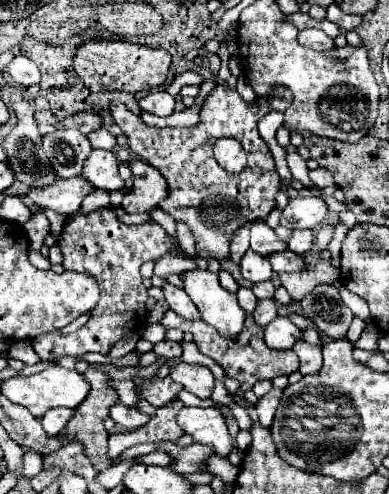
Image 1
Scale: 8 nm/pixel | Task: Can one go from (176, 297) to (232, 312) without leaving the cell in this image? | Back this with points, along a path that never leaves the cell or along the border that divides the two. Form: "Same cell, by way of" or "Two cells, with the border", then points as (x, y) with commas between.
Two cells, with the border (183, 287), (195, 303), (195, 306), (197, 306), (201, 319)

